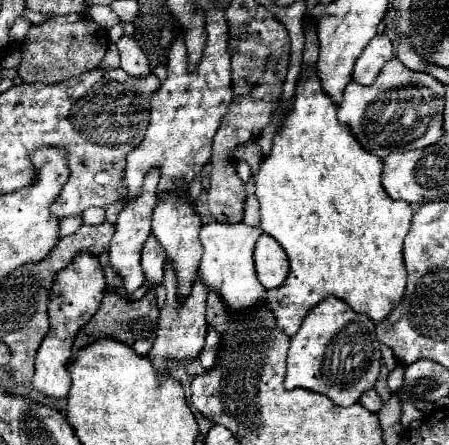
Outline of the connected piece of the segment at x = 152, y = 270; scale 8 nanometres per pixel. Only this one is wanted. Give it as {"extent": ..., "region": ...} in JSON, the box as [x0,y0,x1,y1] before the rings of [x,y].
{"extent":[142,237,166,283],"region":[[[148,237],[142,249],[142,271],[144,279],[150,283],[162,283],[164,279],[164,265],[166,265],[166,253],[158,245],[156,237]]]}

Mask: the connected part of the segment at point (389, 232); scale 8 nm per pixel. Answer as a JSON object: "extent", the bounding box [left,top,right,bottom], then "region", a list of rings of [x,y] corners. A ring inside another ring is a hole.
{"extent":[254,67,412,337],"region":[[[302,67],[302,79],[296,85],[292,111],[288,115],[274,111],[272,121],[278,121],[280,131],[274,139],[272,153],[264,157],[254,181],[256,197],[260,201],[260,227],[282,245],[290,261],[286,281],[266,293],[266,307],[274,313],[276,327],[284,335],[294,337],[304,317],[328,295],[336,295],[356,313],[368,315],[374,325],[386,321],[400,303],[406,287],[402,241],[412,225],[412,207],[406,201],[392,201],[384,189],[380,189],[382,159],[364,153],[364,149],[352,141],[352,133],[348,133],[344,125],[338,125],[336,105],[322,91],[314,69]]]}

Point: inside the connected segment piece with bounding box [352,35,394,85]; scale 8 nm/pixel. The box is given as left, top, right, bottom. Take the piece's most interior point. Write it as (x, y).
(379, 50)

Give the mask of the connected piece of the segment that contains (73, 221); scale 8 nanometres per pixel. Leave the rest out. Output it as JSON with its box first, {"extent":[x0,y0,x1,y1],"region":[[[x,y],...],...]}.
{"extent":[60,215,84,237],"region":[[[72,215],[72,217],[64,217],[62,219],[62,223],[60,223],[60,235],[64,237],[64,235],[70,235],[70,233],[74,233],[80,225],[84,223],[84,219],[82,219],[82,215]]]}

